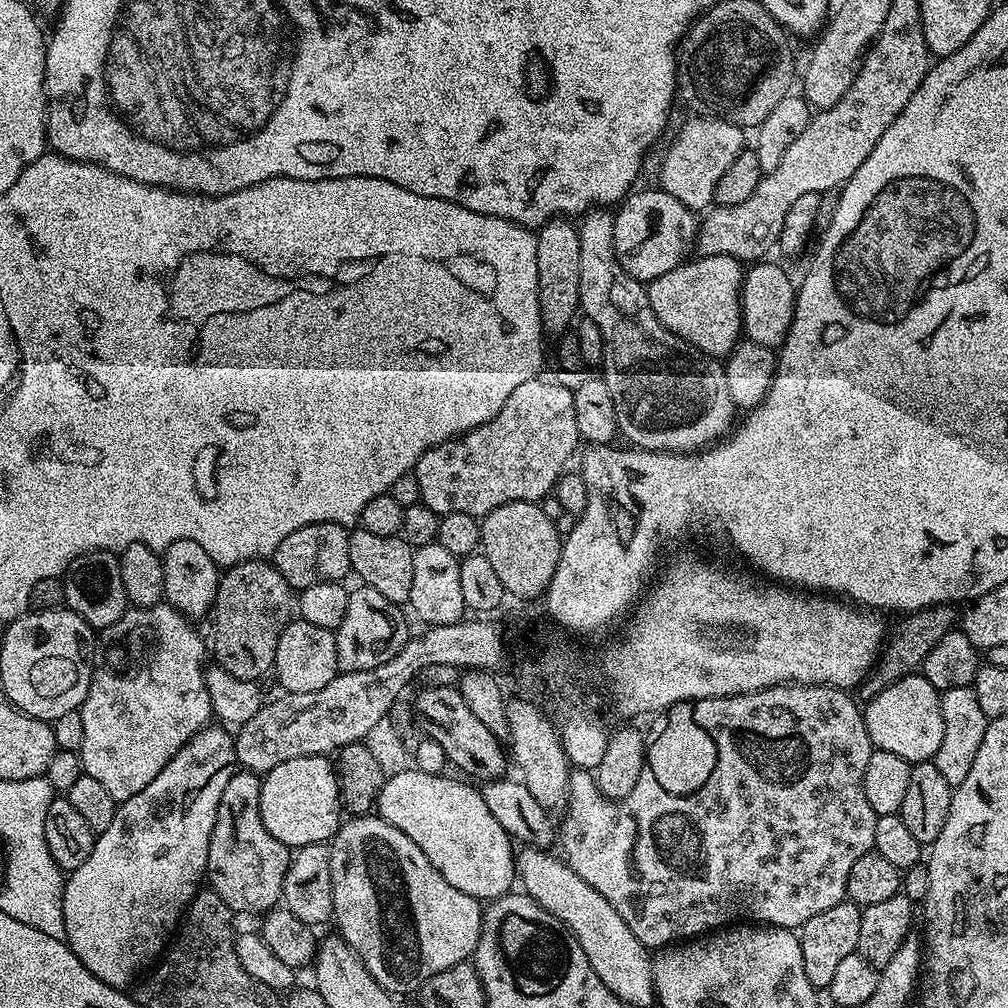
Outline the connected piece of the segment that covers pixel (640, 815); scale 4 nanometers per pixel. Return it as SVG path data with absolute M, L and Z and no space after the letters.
M775 684L772 688L763 688L757 692L739 692L736 696L687 700L665 708L662 714L655 717L656 725L650 730L647 729L648 754L644 761L644 769L638 778L638 786L634 786L634 790L630 790L630 794L625 800L619 802L607 800L598 790L591 771L572 770L568 787L568 806L562 813L564 826L562 824L558 830L562 844L564 840L565 853L563 852L563 855L566 857L566 863L575 870L578 878L582 878L582 882L590 882L590 886L594 886L594 890L598 890L598 894L602 894L602 898L606 898L606 902L610 902L610 906L614 906L614 910L618 910L618 914L622 914L622 922L626 922L626 926L630 926L630 930L634 930L634 938L638 938L638 942L642 942L649 950L659 950L673 942L683 942L689 938L699 938L713 930L723 929L733 922L755 922L760 926L798 930L803 924L810 922L810 918L814 918L814 914L822 914L822 910L830 910L830 906L845 903L848 894L848 875L854 862L858 862L858 858L862 858L862 854L874 849L874 822L877 818L876 812L870 810L870 802L866 802L866 790L864 789L866 762L870 762L870 754L874 749L870 742L870 734L866 734L866 722L861 705L859 703L856 705L848 696L851 695L845 689L829 688L826 684Z

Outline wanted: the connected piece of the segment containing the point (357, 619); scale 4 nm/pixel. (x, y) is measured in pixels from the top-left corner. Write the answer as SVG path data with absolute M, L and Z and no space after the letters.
M367 586L359 587L353 587L349 591L350 603L346 606L346 618L342 618L342 626L334 630L340 672L374 670L374 666L390 662L390 658L394 658L394 654L398 654L398 650L402 650L402 646L410 639L408 620L404 617L405 609L390 602L390 598L378 594L378 590Z

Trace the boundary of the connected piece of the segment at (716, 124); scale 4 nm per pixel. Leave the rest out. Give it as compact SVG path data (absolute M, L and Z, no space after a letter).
M693 115L691 119L681 126L673 138L672 145L660 164L658 184L666 194L674 194L674 198L678 198L682 206L701 210L700 208L707 209L713 203L712 195L718 186L718 178L726 174L730 162L734 162L738 154L746 151L746 132L730 122L715 120L713 116Z

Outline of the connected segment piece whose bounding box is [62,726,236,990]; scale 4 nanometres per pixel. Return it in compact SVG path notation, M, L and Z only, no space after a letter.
M209 726L194 733L142 794L123 801L116 809L114 822L97 835L90 858L86 858L78 870L67 873L62 906L66 918L64 940L78 962L82 962L94 978L112 988L127 989L127 984L131 985L165 951L188 904L201 891L222 790L226 790L226 782L230 782L236 764L233 733L228 733L227 727L218 727Z

